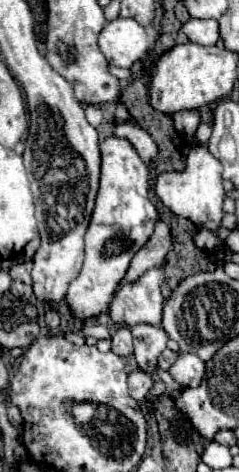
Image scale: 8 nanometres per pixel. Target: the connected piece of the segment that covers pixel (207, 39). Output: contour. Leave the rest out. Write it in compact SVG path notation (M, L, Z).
M190 19L182 25L182 33L198 45L216 45L220 39L218 21L214 19Z

